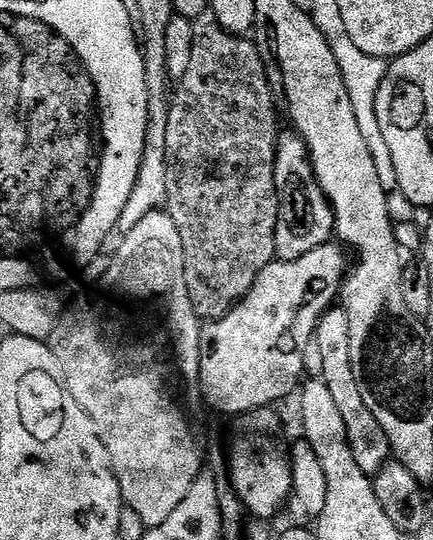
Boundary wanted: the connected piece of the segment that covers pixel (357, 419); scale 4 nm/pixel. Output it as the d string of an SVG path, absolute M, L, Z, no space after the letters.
M341 306L331 307L320 318L314 334L321 345L324 358L320 378L328 386L332 399L336 401L340 415L344 418L344 430L348 430L348 446L352 446L352 458L356 458L356 466L360 466L366 476L374 478L391 459L392 453L388 434L384 434L384 426L380 426L372 410L368 410L364 397L360 395L360 386L356 386L356 374L352 374L352 338L348 338L348 314Z

